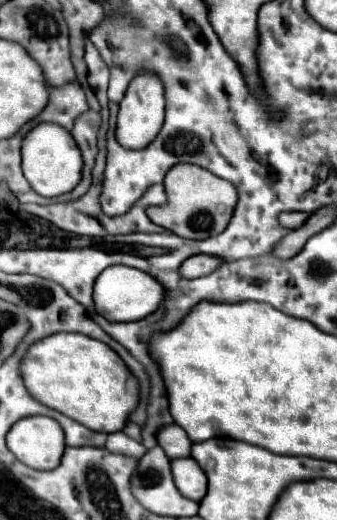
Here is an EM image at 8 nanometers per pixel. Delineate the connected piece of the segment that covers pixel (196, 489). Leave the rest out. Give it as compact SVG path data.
M194 458L172 460L172 474L174 474L174 484L186 498L200 502L206 496L208 478Z

